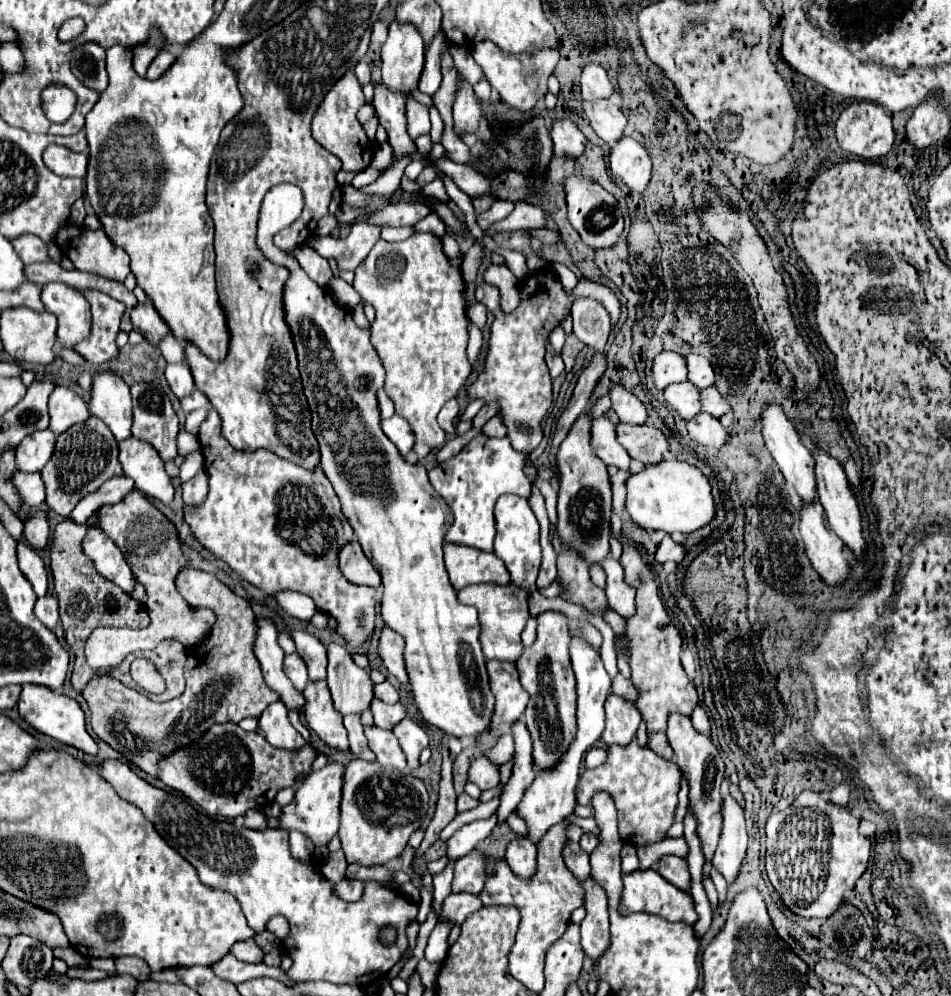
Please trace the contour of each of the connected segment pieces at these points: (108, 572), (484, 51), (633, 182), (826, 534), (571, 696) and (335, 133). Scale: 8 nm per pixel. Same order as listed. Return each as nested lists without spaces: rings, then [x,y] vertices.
[[[89,526],[89,534],[87,534],[83,546],[85,546],[85,554],[89,554],[89,558],[97,566],[99,574],[109,578],[113,584],[117,584],[127,594],[131,594],[135,590],[135,582],[137,582],[135,574],[131,572],[125,556],[111,542],[111,538],[101,534],[95,526]]]
[[[483,40],[477,46],[473,46],[473,58],[481,66],[485,78],[489,84],[499,92],[501,100],[513,108],[519,108],[521,112],[533,112],[533,108],[545,98],[547,94],[547,78],[555,70],[559,62],[559,50],[557,48],[541,48],[535,54],[509,54],[499,50],[497,44]]]
[[[621,138],[617,146],[611,146],[609,154],[611,172],[633,192],[643,192],[651,180],[651,158],[647,150],[633,138]]]
[[[821,504],[801,508],[801,536],[805,552],[827,586],[841,586],[851,572],[851,558],[843,542],[825,526]]]
[[[547,610],[537,618],[537,640],[531,648],[525,648],[517,660],[517,672],[523,688],[529,692],[529,704],[525,710],[525,724],[533,740],[533,764],[537,770],[555,768],[561,756],[571,744],[571,736],[577,732],[577,692],[575,674],[569,660],[569,626],[567,616]]]
[[[347,72],[345,76],[341,76],[333,88],[325,94],[325,98],[321,100],[321,104],[317,106],[315,114],[313,114],[313,122],[311,122],[311,132],[313,138],[327,148],[331,154],[335,154],[341,162],[343,162],[343,170],[349,172],[361,172],[365,170],[371,160],[373,160],[373,146],[363,130],[363,126],[357,122],[355,114],[357,110],[365,104],[365,96],[361,90],[359,80],[355,78],[353,72]]]

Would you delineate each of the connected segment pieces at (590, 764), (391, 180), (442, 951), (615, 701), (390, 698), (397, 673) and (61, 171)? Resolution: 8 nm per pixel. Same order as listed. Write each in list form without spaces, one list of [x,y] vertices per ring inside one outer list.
[[[592,748],[585,756],[587,768],[595,768],[602,765],[607,759],[607,751],[601,748]]]
[[[406,156],[403,160],[398,160],[395,164],[387,170],[382,176],[379,177],[374,183],[359,189],[364,193],[377,193],[377,194],[391,194],[399,186],[404,170],[413,158]]]
[[[439,918],[437,926],[433,928],[431,936],[429,936],[429,944],[425,948],[425,958],[429,962],[443,962],[448,953],[447,938],[449,932],[453,928],[453,922],[449,918]]]
[[[609,694],[605,700],[605,730],[603,740],[607,744],[627,744],[641,724],[641,712],[635,702]]]
[[[385,680],[383,684],[375,684],[375,696],[387,704],[397,702],[397,690],[393,688],[393,684],[389,680]]]
[[[383,628],[381,640],[379,640],[379,656],[385,662],[387,670],[401,682],[409,684],[407,670],[405,670],[405,658],[403,658],[403,648],[405,640],[401,634],[393,632],[391,628]]]
[[[51,144],[47,146],[43,154],[45,166],[55,172],[57,176],[79,176],[83,178],[87,174],[87,154],[71,152],[65,146]]]

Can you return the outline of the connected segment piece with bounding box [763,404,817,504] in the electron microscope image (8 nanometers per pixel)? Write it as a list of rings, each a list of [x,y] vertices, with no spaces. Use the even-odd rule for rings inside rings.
[[[769,404],[763,412],[763,438],[765,444],[769,448],[769,452],[773,454],[773,460],[777,462],[779,470],[783,472],[787,484],[791,484],[797,492],[797,496],[801,498],[803,504],[813,504],[817,502],[817,484],[815,484],[815,462],[811,452],[805,448],[805,444],[801,442],[795,426],[785,418],[781,406],[777,404]]]

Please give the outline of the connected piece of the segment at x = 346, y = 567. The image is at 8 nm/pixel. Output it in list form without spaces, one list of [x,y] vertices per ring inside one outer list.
[[[355,540],[345,544],[345,548],[339,550],[339,568],[341,568],[341,574],[351,584],[373,586],[373,588],[381,586],[379,572],[371,566],[371,562],[365,558],[361,550],[361,544]]]

